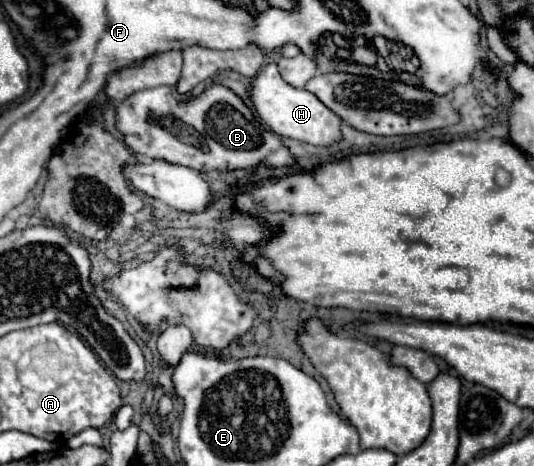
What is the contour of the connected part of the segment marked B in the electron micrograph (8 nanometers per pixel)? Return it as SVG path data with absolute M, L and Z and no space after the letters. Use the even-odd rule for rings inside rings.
M216 84L216 94L212 94L212 90L208 88L198 96L198 112L184 112L184 106L186 104L178 104L174 100L170 86L156 86L132 92L118 106L118 130L124 134L126 144L144 146L146 158L172 162L202 172L224 172L236 168L252 168L258 164L264 164L266 168L290 168L298 164L296 158L288 152L288 148L282 144L282 138L272 130L266 130L260 120L256 122L252 110L238 94L234 94L234 90Z

